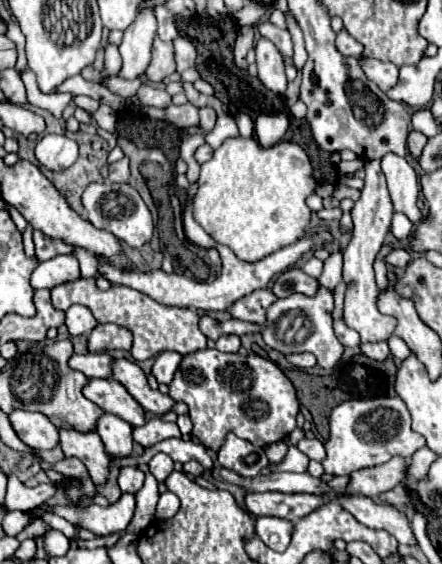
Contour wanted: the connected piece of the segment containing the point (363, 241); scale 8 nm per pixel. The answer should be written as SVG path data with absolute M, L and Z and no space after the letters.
M367 160L365 162L365 188L361 190L361 198L355 202L353 208L353 238L349 246L343 252L343 280L347 282L347 292L345 292L345 308L343 308L343 318L349 328L357 330L363 342L381 342L389 340L389 336L395 330L397 320L389 318L387 314L381 314L377 308L377 298L379 298L379 288L375 284L373 276L373 262L383 246L385 234L391 226L391 216L393 216L393 202L387 190L385 174L381 170L381 160Z

